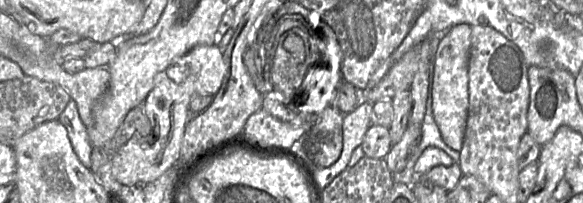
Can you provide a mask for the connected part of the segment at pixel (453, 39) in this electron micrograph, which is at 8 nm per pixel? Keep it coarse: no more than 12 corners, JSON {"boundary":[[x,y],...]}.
{"boundary":[[471,26],[442,32],[432,109],[446,145],[460,152],[469,105]]}

